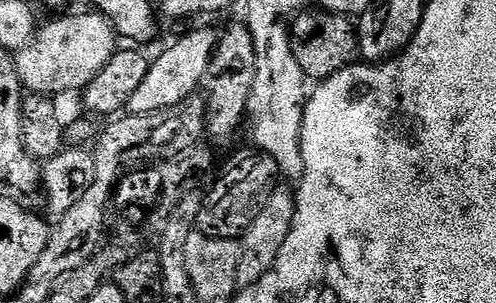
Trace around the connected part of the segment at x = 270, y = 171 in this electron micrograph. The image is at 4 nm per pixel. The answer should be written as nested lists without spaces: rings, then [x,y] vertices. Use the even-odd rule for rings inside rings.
[[[249,146],[245,152],[238,153],[229,162],[224,177],[209,190],[208,197],[196,216],[195,231],[210,238],[240,240],[278,187],[276,176],[278,177],[276,160],[270,158],[270,154],[260,151],[255,146]]]

